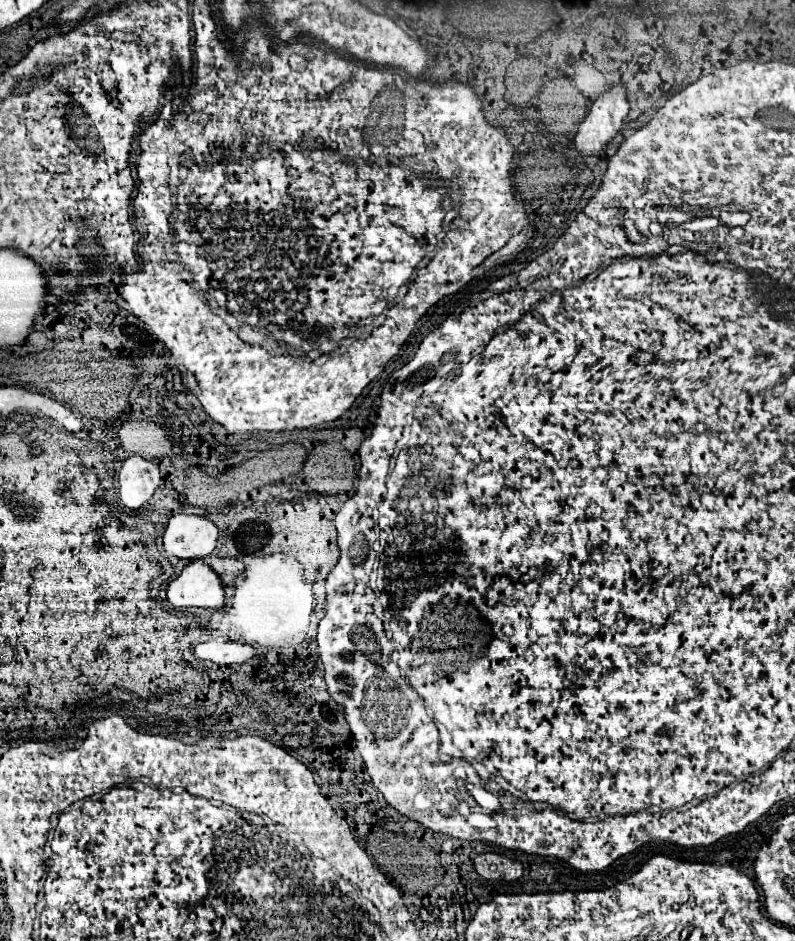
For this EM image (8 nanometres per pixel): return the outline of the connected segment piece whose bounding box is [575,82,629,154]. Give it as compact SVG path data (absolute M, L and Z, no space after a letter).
M615 82L597 100L593 100L589 114L579 124L579 132L575 136L577 150L581 154L601 152L619 132L627 112L627 86L623 82Z

